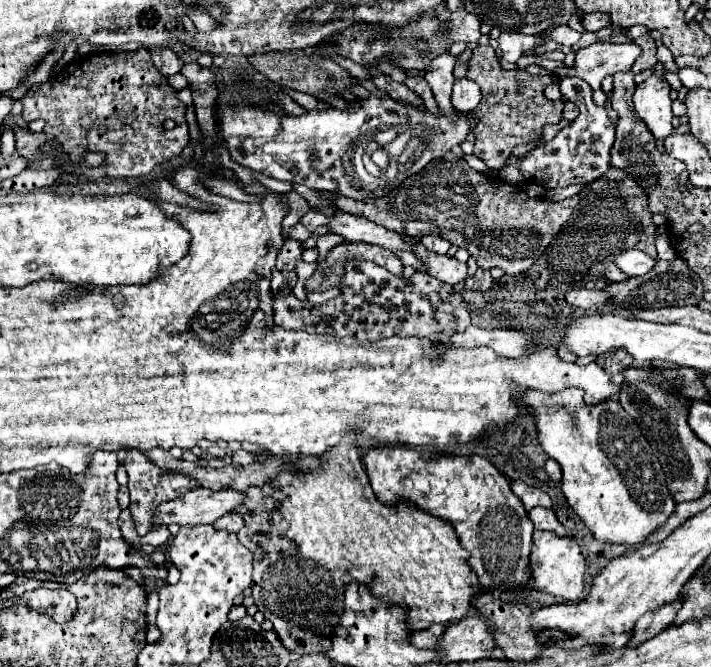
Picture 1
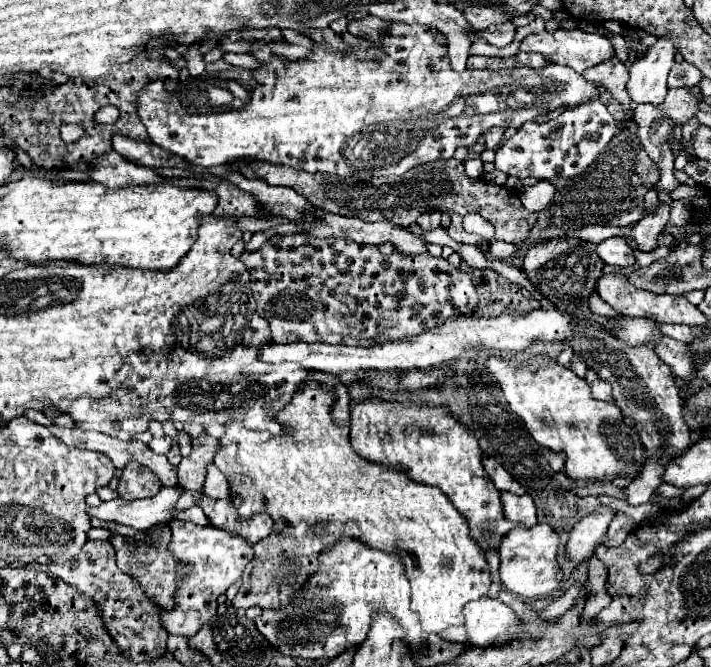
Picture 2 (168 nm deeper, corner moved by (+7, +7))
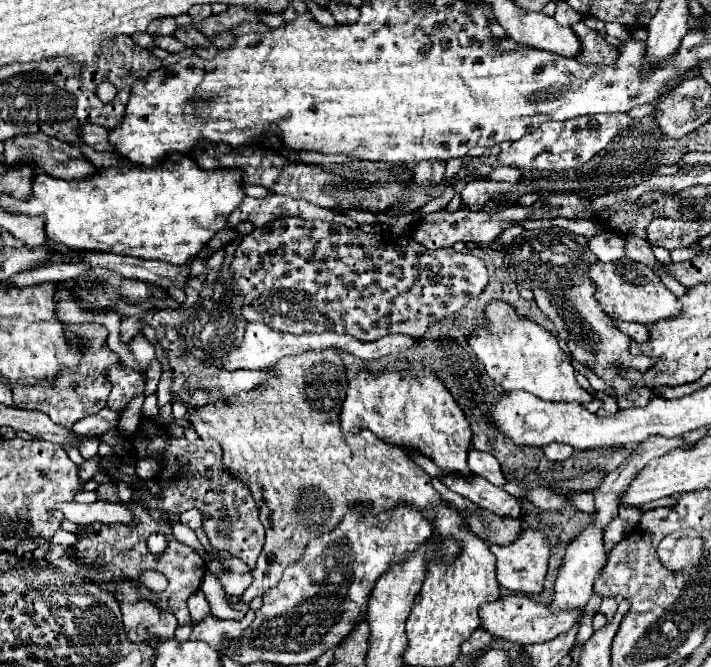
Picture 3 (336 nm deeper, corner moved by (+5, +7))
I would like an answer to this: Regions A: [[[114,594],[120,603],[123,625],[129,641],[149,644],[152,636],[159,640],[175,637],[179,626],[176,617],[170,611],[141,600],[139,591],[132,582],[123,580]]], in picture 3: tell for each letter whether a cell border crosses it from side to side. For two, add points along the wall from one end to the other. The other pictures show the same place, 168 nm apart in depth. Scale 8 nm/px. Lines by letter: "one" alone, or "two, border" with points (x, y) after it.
A: one

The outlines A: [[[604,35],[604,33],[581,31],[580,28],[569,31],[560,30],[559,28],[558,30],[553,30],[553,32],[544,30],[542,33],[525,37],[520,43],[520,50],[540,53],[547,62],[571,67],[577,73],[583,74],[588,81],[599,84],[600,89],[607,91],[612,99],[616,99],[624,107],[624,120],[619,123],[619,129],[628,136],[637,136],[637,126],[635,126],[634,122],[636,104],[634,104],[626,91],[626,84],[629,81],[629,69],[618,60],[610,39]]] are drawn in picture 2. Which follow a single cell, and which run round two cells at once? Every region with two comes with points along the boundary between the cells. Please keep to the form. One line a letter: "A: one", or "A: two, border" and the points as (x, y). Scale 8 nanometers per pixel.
A: two, border (615, 56), (611, 56), (600, 64), (587, 68), (582, 73)

